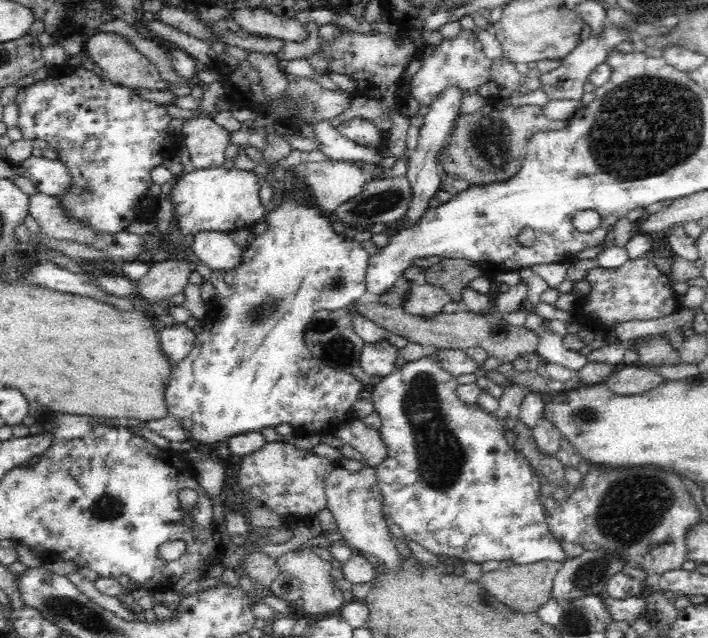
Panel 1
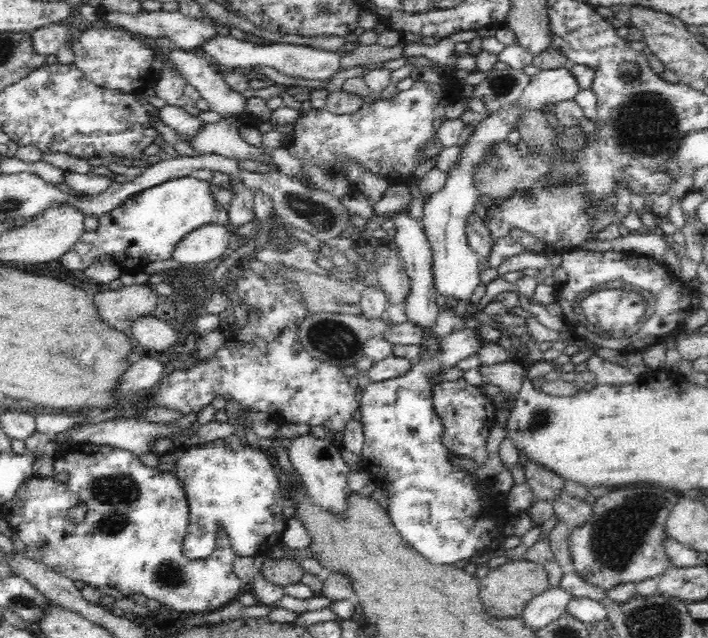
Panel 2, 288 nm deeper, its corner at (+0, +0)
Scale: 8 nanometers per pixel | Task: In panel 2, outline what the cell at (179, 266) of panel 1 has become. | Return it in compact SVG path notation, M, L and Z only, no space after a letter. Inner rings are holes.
M150 284L140 286L124 286L120 290L106 290L92 296L96 308L100 308L100 316L106 324L120 328L124 322L128 324L134 318L152 316L158 308L158 296L152 292Z

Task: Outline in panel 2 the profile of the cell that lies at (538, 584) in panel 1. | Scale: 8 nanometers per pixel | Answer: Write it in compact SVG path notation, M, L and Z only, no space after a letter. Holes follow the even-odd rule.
M508 560L506 564L490 570L488 576L480 580L478 600L484 604L484 610L498 620L500 618L518 618L524 614L524 608L528 606L528 602L534 596L546 592L548 586L550 586L550 578L548 578L548 572L544 570L544 566L540 566L536 562L526 562L526 560L518 560L518 562Z

